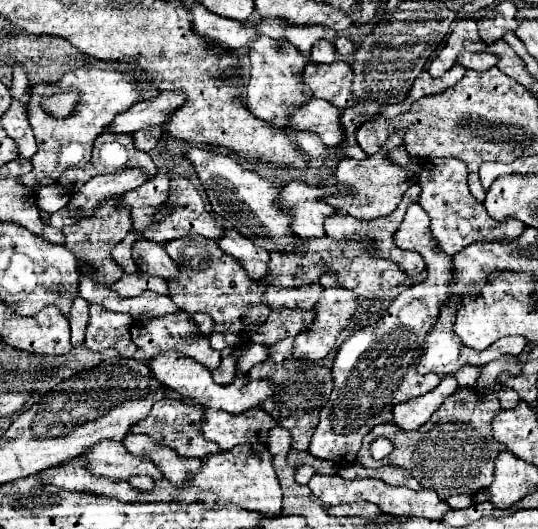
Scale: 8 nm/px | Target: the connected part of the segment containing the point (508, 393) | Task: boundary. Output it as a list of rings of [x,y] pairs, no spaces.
[[[503,388],[501,392],[495,392],[495,396],[499,398],[501,406],[515,406],[519,402],[519,394],[511,388]]]

